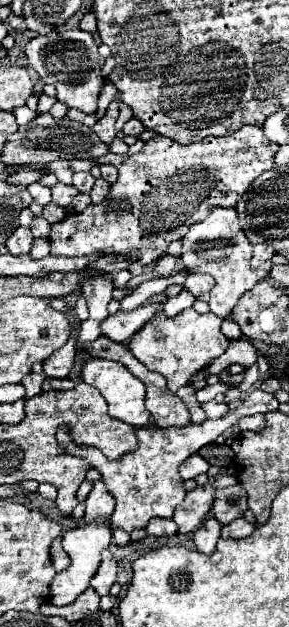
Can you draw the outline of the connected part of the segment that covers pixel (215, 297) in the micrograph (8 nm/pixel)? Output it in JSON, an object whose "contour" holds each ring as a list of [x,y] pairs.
{"contour":[[[215,207],[209,217],[201,223],[195,223],[189,227],[187,235],[181,239],[183,251],[181,251],[181,263],[187,273],[207,273],[215,279],[215,287],[211,289],[209,307],[215,315],[227,317],[239,297],[255,287],[257,281],[265,279],[273,267],[273,261],[265,261],[261,267],[251,269],[251,243],[245,235],[245,231],[239,225],[237,211],[235,209],[223,209]]]}

